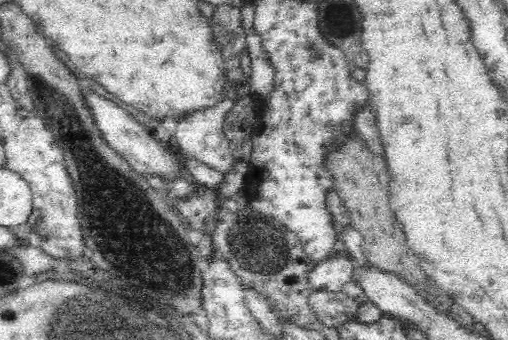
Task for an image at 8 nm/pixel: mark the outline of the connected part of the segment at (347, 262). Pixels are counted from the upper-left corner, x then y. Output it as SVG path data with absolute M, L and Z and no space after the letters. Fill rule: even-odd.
M333 254L308 272L308 283L316 291L342 291L344 285L352 280L355 266L352 257Z

